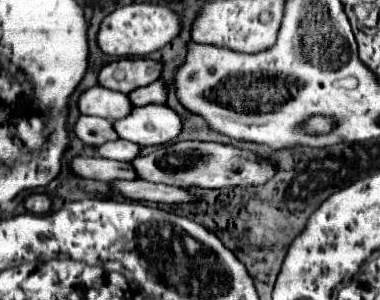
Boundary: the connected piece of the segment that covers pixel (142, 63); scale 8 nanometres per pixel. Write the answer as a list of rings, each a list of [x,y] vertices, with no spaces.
[[[122,58],[110,64],[104,64],[98,72],[98,86],[116,90],[116,92],[132,92],[134,88],[148,86],[158,80],[160,62],[146,58]]]

